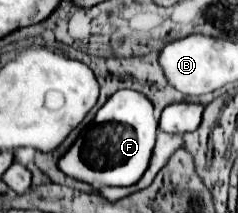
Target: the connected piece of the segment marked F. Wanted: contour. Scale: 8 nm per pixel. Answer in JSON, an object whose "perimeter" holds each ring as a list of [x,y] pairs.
{"perimeter":[[[121,89],[109,97],[109,101],[97,111],[95,119],[83,129],[75,143],[57,161],[57,167],[89,185],[133,185],[149,167],[149,159],[155,147],[157,119],[153,117],[153,105],[131,89]]]}

